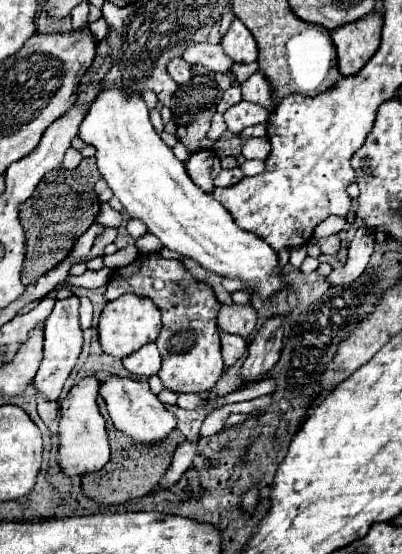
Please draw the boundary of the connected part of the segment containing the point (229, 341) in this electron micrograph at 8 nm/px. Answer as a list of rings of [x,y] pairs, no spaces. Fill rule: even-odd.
[[[221,333],[221,345],[223,345],[223,361],[225,361],[225,369],[233,367],[237,359],[241,359],[241,355],[247,349],[247,341],[241,339],[239,335],[225,335]]]

